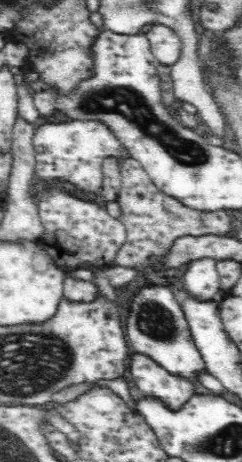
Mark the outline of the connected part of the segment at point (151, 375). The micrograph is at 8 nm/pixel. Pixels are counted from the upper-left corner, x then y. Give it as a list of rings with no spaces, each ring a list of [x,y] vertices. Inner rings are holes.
[[[132,354],[129,357],[130,376],[144,396],[157,398],[160,402],[170,404],[172,408],[180,409],[186,400],[199,391],[196,381],[166,373],[145,354]]]

